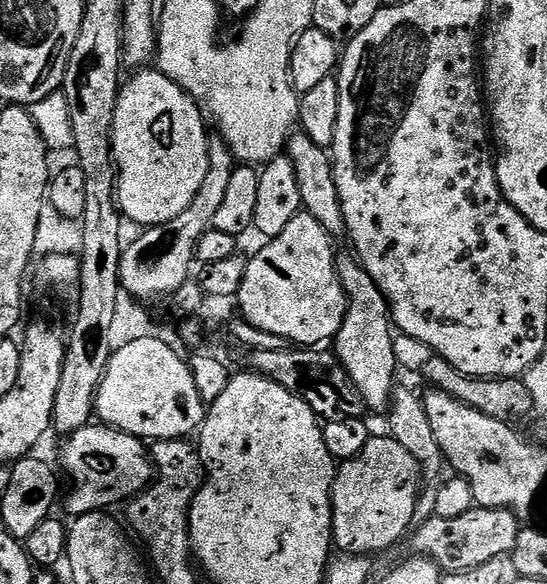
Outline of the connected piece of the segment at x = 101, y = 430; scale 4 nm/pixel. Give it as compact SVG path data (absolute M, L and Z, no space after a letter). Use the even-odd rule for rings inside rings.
M92 422L73 433L66 443L68 445L64 448L64 468L72 479L72 493L68 496L69 517L75 518L91 512L112 510L115 504L123 505L139 496L154 479L154 465L149 449L145 441L138 439L137 436L120 432L117 428L105 426L100 422Z

